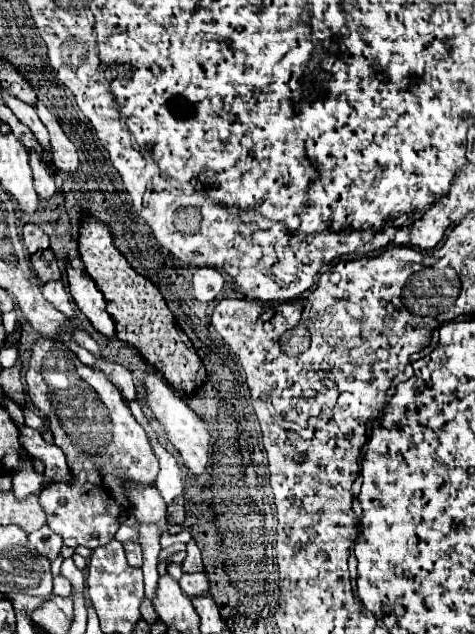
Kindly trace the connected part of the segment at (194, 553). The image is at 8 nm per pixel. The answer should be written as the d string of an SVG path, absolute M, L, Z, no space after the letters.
M190 540L186 544L186 558L184 562L180 564L182 566L182 572L204 572L204 564L202 564L202 556L200 556L200 550L198 546L194 544L194 540Z

